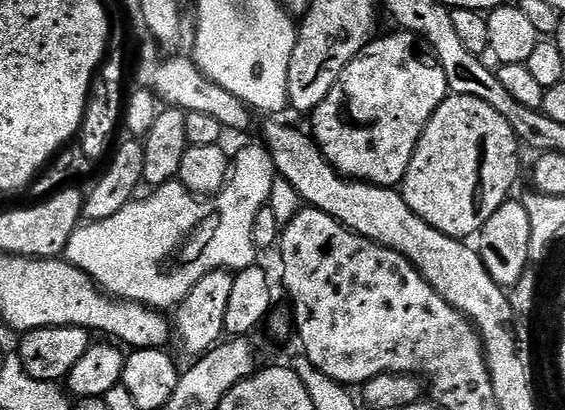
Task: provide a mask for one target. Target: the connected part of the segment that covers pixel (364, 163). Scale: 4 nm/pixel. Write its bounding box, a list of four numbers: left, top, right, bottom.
[310,32,450,187]

